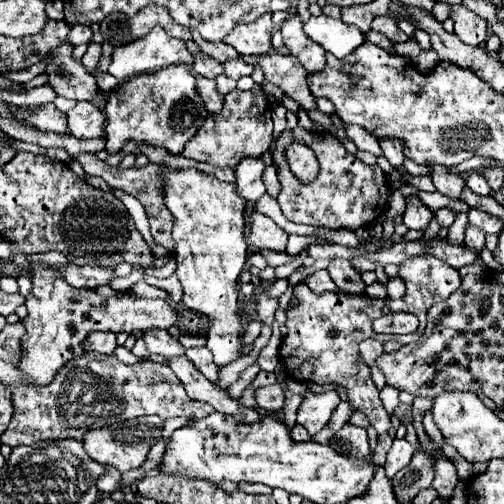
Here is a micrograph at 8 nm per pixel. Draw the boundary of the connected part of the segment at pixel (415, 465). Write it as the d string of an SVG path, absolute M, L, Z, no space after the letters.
M416 452L410 464L392 478L398 502L404 500L410 502L412 496L416 496L416 492L430 488L432 480L434 480L434 458L428 456L426 452Z

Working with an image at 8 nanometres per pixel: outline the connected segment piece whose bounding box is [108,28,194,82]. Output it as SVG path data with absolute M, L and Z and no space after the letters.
M154 28L146 38L114 48L108 72L124 82L136 74L156 72L174 64L192 66L192 62L194 58L184 42L168 36L164 28Z

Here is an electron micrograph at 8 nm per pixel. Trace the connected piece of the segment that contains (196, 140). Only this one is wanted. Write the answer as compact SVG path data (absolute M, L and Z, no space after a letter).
M254 86L248 92L232 90L224 96L224 106L220 114L208 114L204 124L198 128L192 140L188 140L182 156L194 158L200 162L210 162L214 166L236 166L248 156L262 156L272 142L272 106L264 98L260 86Z

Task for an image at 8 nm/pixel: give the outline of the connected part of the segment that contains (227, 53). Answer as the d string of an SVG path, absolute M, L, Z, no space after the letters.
M192 30L192 34L194 34L194 42L200 46L200 50L202 50L206 56L210 56L210 58L214 58L214 60L218 60L218 62L226 62L226 60L238 58L238 52L236 52L232 46L228 46L228 44L224 44L224 42L208 42L208 40L204 40L196 30Z

